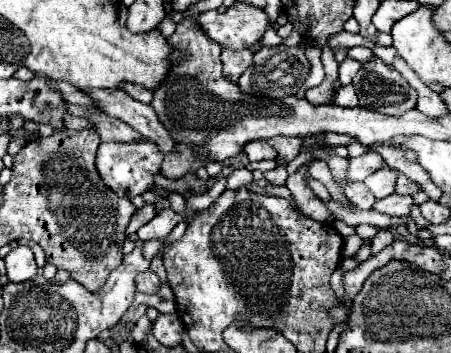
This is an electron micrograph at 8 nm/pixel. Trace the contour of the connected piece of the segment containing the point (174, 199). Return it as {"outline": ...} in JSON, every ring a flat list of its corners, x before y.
{"outline":[[170,194,168,200,170,200,170,208,176,210,176,212,182,212,182,214,186,216,186,220,190,220,190,218,194,216,194,212,188,212,188,210,186,210,186,206,184,206,184,198,182,198,180,194]]}

